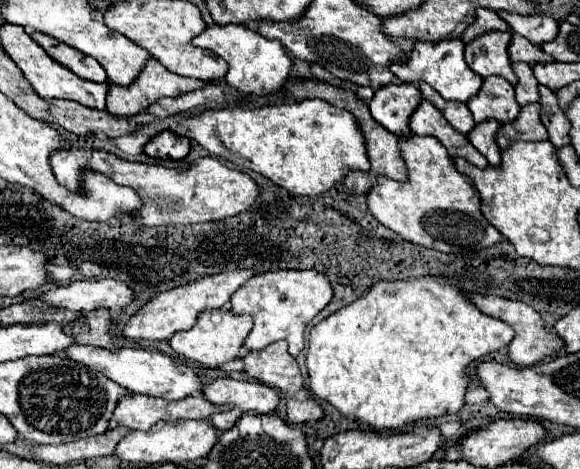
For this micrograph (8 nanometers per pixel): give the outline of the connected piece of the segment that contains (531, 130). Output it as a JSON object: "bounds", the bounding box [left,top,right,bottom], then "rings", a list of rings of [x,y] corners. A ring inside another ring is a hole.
{"bounds":[497,105,549,151],"rings":[[[525,105],[521,115],[507,125],[501,125],[497,133],[497,145],[505,151],[515,141],[547,141],[549,135],[541,123],[541,105]]]}

